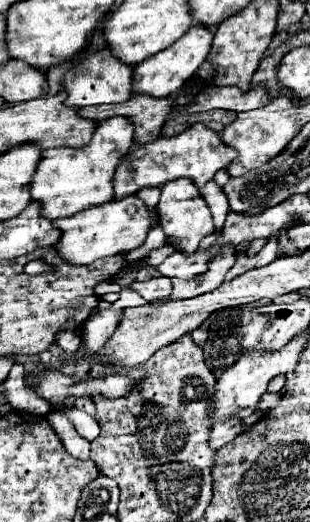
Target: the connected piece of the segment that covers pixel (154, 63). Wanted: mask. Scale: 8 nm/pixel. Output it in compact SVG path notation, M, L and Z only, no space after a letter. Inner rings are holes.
M193 25L181 39L177 39L165 51L159 51L159 55L151 55L149 59L133 67L133 93L147 93L153 97L175 95L185 85L185 81L193 77L193 73L201 67L211 49L211 41L213 33L209 27Z

